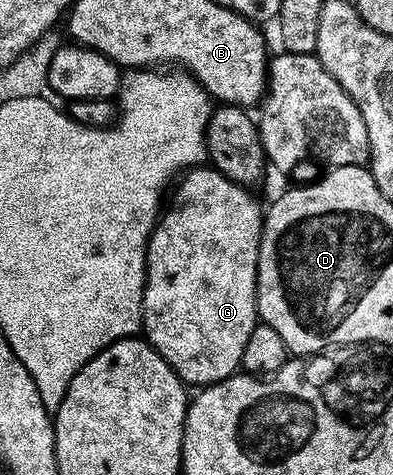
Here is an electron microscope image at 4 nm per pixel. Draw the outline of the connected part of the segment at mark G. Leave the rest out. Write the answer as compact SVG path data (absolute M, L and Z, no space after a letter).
M198 166L190 168L176 181L177 193L173 196L173 209L162 211L158 222L153 227L153 233L149 235L147 246L147 258L145 259L145 293L143 294L143 325L144 339L153 345L158 354L163 357L175 370L175 374L186 386L204 386L218 384L220 380L234 375L241 368L243 358L243 346L247 346L247 338L251 338L251 330L259 323L257 315L257 263L259 262L259 242L261 241L261 222L263 208L257 205L257 200L252 196L250 189L244 184L236 184L231 178L227 178L222 172L218 172L212 166Z

